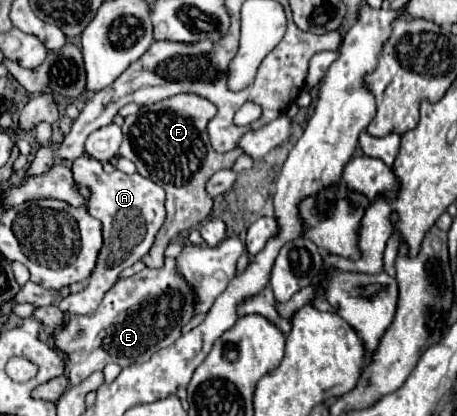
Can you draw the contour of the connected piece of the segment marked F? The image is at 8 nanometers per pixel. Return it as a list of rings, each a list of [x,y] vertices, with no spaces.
[[[176,94],[172,98],[166,98],[166,100],[160,100],[156,104],[148,104],[148,106],[142,106],[138,114],[134,116],[128,116],[122,124],[122,132],[124,132],[124,140],[120,144],[120,156],[132,160],[136,164],[136,170],[140,176],[160,184],[164,190],[166,190],[166,222],[164,226],[160,228],[156,240],[154,240],[154,246],[150,248],[150,252],[142,258],[142,262],[148,266],[148,268],[160,268],[164,264],[164,248],[168,246],[168,242],[178,236],[182,230],[188,230],[188,228],[194,228],[198,226],[200,222],[204,222],[212,210],[212,198],[208,196],[206,192],[206,182],[210,180],[212,174],[216,174],[218,170],[222,168],[232,168],[234,162],[244,154],[240,152],[240,148],[236,152],[226,152],[226,154],[218,154],[212,146],[210,146],[210,140],[208,140],[208,134],[206,134],[206,124],[208,120],[216,114],[216,106],[202,98],[202,96],[196,96],[196,94]]]

